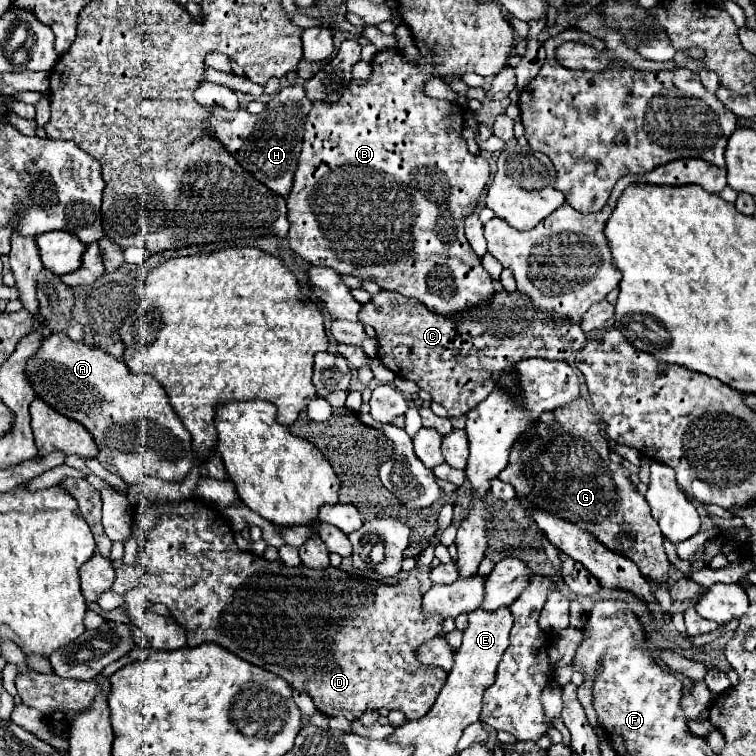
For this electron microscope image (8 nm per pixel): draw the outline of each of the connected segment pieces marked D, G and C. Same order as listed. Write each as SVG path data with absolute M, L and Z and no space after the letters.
M185 499L185 501L177 501L177 503L155 503L157 507L157 517L159 521L155 523L155 527L143 537L143 541L139 543L139 563L143 565L143 577L141 583L147 591L147 597L153 603L163 603L169 607L173 619L185 629L185 637L187 637L187 647L197 647L201 643L217 643L221 647L225 647L227 651L231 651L233 655L263 667L271 673L277 673L279 677L283 677L293 689L299 689L303 693L307 693L315 707L327 715L327 717L337 717L343 715L347 721L359 719L367 709L401 709L407 717L407 721L417 721L419 717L423 717L423 713L427 713L427 709L435 703L435 697L439 695L441 687L445 685L447 673L443 669L435 669L435 667L427 667L427 665L419 665L419 661L415 661L415 649L427 641L439 635L441 631L441 621L439 617L423 617L421 611L421 593L419 593L419 579L415 575L409 575L403 583L395 585L395 587L387 587L381 585L379 581L369 581L369 579L361 579L355 575L349 575L343 569L335 569L335 567L327 567L327 569L303 569L299 567L285 567L281 561L267 561L259 555L253 553L243 553L239 551L235 539L233 539L233 531L229 527L229 523L225 521L225 517L221 515L221 511L217 511L215 507L207 505L201 499Z
M577 397L569 405L559 407L553 413L555 421L551 425L539 421L531 425L527 433L517 437L517 441L511 447L509 465L503 469L503 475L499 475L499 479L515 487L521 507L525 509L535 507L577 525L579 529L595 535L597 541L603 543L613 553L631 559L639 567L645 579L651 579L655 583L665 583L669 575L669 559L663 551L663 535L659 533L655 519L649 513L645 497L639 495L635 485L631 483L629 471L623 465L613 463L609 459L609 445L599 431L599 419L593 413L589 401Z
M507 289L495 291L489 301L473 305L457 315L439 315L429 311L421 301L403 297L395 291L379 291L365 303L359 311L359 321L363 325L371 325L377 333L379 343L379 361L393 371L397 377L415 381L423 391L431 395L433 401L443 405L451 417L459 417L469 413L479 401L483 401L491 389L495 387L503 369L527 357L543 357L543 359L569 359L573 353L583 349L587 337L579 323L569 321L565 317L553 317L535 309L529 297L521 291L509 293Z

